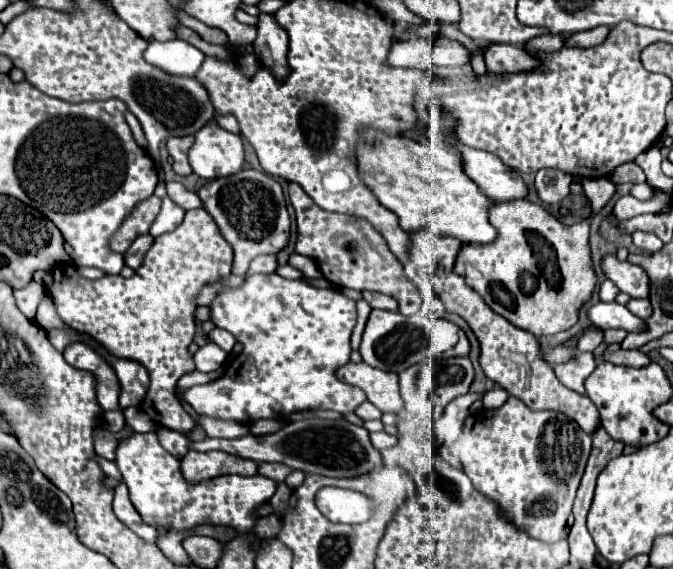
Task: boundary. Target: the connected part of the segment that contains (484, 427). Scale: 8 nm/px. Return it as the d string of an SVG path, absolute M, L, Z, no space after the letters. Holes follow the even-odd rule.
M511 396L501 408L483 408L465 420L459 460L473 486L491 496L517 528L531 538L557 542L567 538L567 516L571 514L589 452L591 436L571 418L549 410L535 412ZM543 452L561 452L561 476L553 472L555 462L547 462Z

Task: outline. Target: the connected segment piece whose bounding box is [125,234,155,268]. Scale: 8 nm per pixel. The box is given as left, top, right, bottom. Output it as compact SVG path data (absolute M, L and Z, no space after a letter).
M143 234L143 236L139 236L139 238L129 246L129 250L125 252L125 264L131 266L131 268L133 268L133 264L141 264L141 260L143 260L145 254L149 252L153 240L155 240L155 238L153 238L151 234Z

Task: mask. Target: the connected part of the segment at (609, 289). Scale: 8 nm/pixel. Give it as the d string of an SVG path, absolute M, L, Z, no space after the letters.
M605 280L605 282L601 284L599 298L601 298L603 302L613 302L613 300L617 298L617 294L619 294L619 288L617 288L615 284L611 284L611 280Z

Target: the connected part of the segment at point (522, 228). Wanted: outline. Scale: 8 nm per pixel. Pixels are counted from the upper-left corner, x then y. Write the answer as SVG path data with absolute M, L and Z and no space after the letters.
M517 200L517 202L497 202L489 212L491 224L497 228L499 236L493 244L463 244L459 256L457 248L459 242L455 238L441 238L437 248L437 262L443 268L453 268L455 272L467 280L475 292L483 296L483 300L489 304L491 310L495 310L499 316L507 318L517 328L523 328L537 338L547 334L557 334L561 330L571 328L579 320L579 310L591 300L593 290L597 286L597 274L591 260L591 248L589 248L589 222L581 224L559 224L555 216L551 216L543 206L533 204L529 200Z

